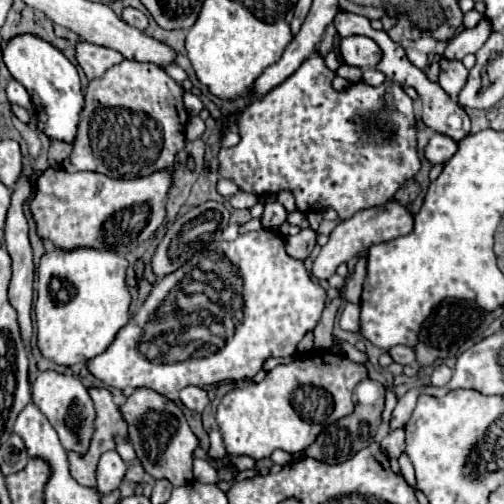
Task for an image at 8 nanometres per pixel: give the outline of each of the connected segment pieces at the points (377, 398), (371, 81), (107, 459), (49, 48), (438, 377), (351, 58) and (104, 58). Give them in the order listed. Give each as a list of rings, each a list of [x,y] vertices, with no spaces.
[[[373,379],[361,381],[353,393],[355,411],[351,415],[347,415],[345,419],[339,419],[337,423],[331,423],[329,427],[325,427],[325,431],[317,437],[317,441],[305,449],[305,455],[325,461],[325,463],[343,463],[345,459],[353,457],[357,451],[361,451],[363,447],[373,443],[377,427],[381,425],[383,397],[385,397],[385,387],[379,381],[373,381]]]
[[[372,69],[363,72],[362,81],[371,86],[379,86],[385,81],[385,75],[376,69]]]
[[[115,449],[107,451],[105,455],[101,455],[99,465],[97,465],[97,489],[101,493],[109,493],[109,491],[117,489],[125,471],[127,471],[127,467],[125,467],[121,455]]]
[[[23,33],[15,35],[3,45],[3,61],[11,71],[13,79],[19,81],[33,99],[33,109],[39,115],[39,129],[49,139],[73,141],[77,133],[79,113],[83,109],[83,93],[79,87],[79,75],[75,65],[51,43],[37,35]]]
[[[437,365],[433,375],[431,375],[431,385],[433,387],[443,387],[443,385],[449,383],[451,375],[453,375],[453,369],[449,369],[447,365]]]
[[[353,35],[341,41],[341,57],[343,63],[365,69],[365,67],[375,67],[381,61],[381,49],[373,39]]]
[[[79,41],[75,45],[75,57],[81,69],[85,71],[87,79],[101,77],[109,67],[117,65],[123,61],[123,55],[119,51],[107,49],[107,47],[97,47],[87,41]]]

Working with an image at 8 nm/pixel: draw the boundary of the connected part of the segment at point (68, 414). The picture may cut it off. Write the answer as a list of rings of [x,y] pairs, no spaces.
[[[55,371],[39,373],[33,383],[33,403],[39,407],[39,411],[49,419],[49,423],[57,431],[63,449],[67,453],[73,451],[79,457],[85,457],[85,453],[89,451],[91,437],[95,433],[95,409],[91,395],[87,387],[81,383],[81,379],[73,375],[61,375]]]

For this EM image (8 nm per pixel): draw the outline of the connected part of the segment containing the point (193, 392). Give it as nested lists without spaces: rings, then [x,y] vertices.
[[[185,387],[185,389],[179,393],[179,399],[181,399],[181,403],[183,403],[187,409],[191,409],[191,411],[195,411],[195,413],[201,413],[201,411],[207,407],[207,403],[209,403],[207,393],[205,393],[203,389],[199,389],[199,387]]]

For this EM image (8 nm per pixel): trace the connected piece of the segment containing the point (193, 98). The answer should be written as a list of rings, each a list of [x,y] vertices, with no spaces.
[[[183,91],[183,103],[185,103],[189,115],[199,115],[199,111],[203,109],[201,99],[197,95],[193,95],[191,91]]]

